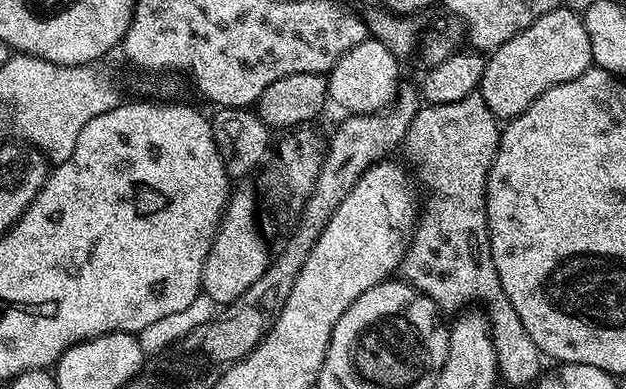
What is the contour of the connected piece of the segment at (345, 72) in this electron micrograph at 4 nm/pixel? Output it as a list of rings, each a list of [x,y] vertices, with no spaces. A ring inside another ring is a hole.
[[[369,36],[358,48],[350,48],[342,60],[332,65],[326,77],[331,105],[341,106],[348,114],[379,114],[387,111],[396,98],[396,89],[402,85],[401,63],[377,38]]]

